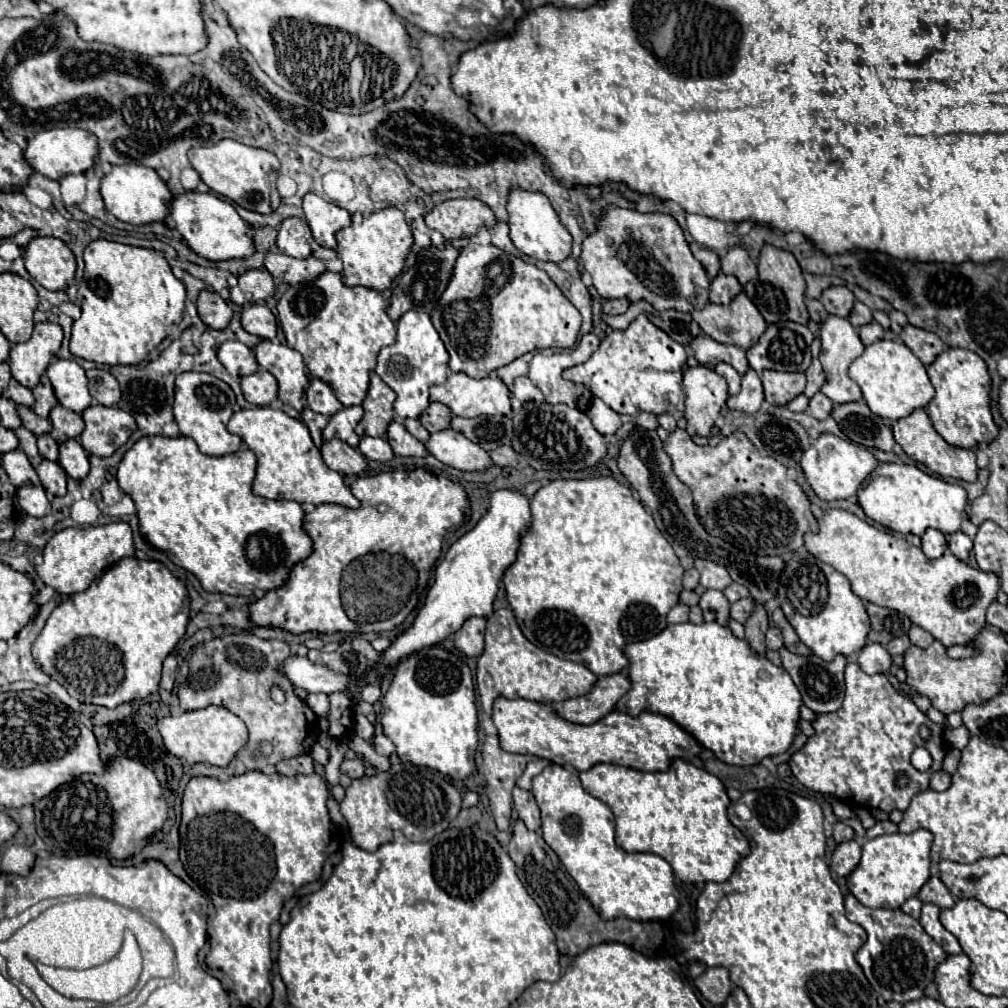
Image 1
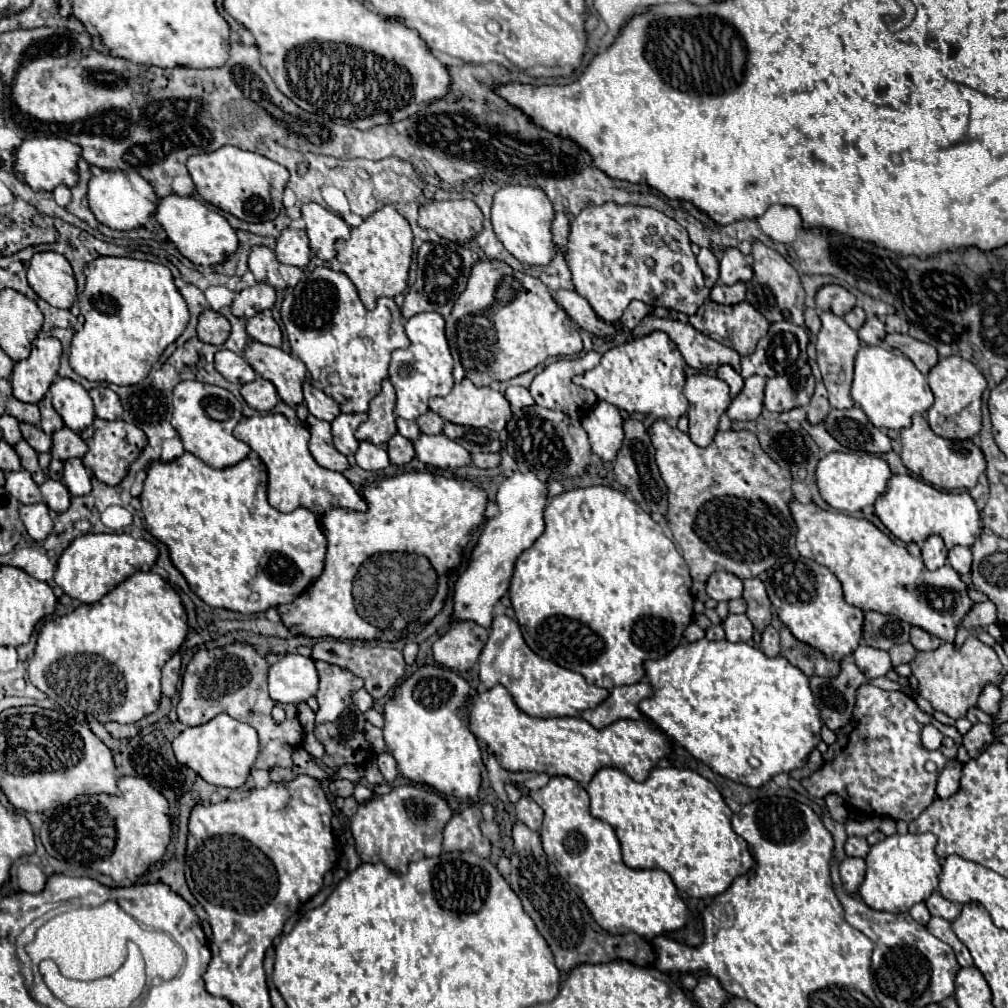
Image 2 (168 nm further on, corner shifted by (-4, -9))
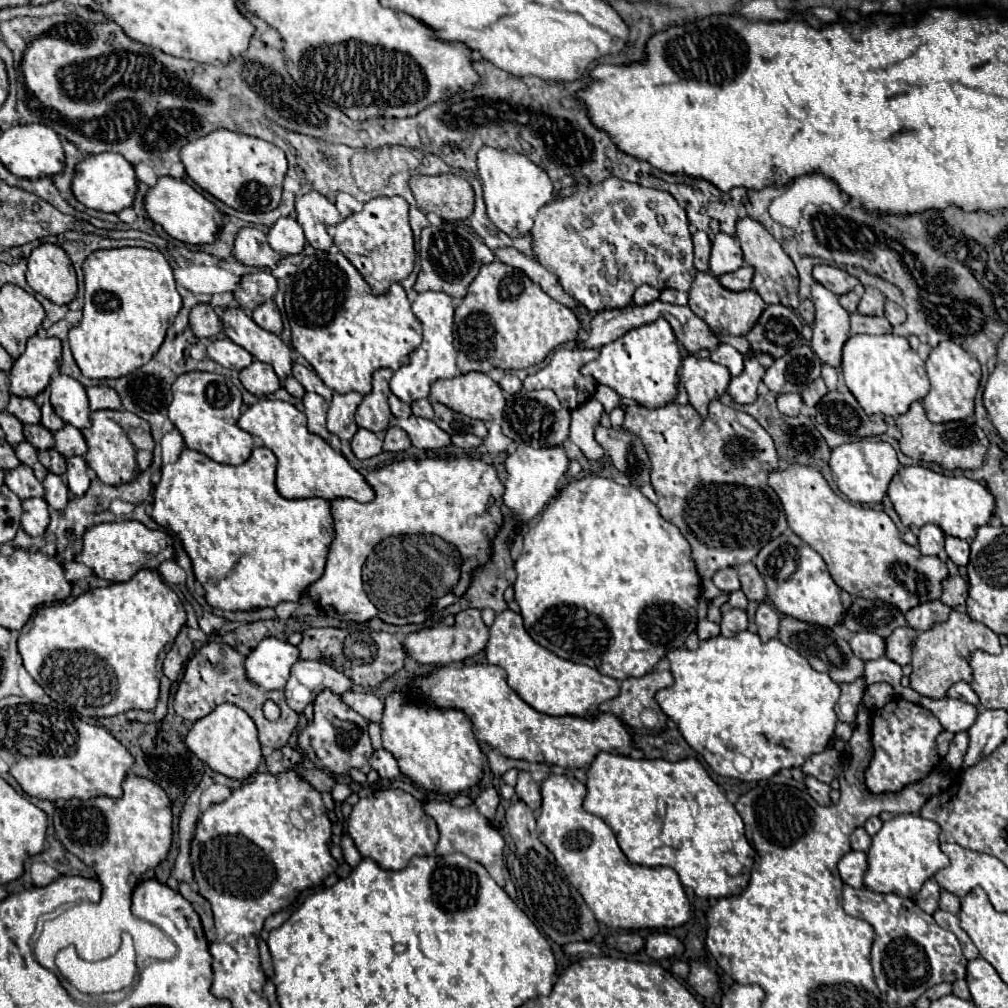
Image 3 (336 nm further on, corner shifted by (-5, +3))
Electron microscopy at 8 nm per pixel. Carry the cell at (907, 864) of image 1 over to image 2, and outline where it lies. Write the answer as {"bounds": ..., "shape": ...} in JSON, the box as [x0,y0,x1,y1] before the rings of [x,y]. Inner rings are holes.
{"bounds":[860,834,940,912],"shape":[[[894,834],[874,844],[866,856],[866,878],[860,886],[860,896],[872,910],[880,912],[908,912],[914,904],[924,902],[938,886],[940,862],[934,852],[934,834]]]}

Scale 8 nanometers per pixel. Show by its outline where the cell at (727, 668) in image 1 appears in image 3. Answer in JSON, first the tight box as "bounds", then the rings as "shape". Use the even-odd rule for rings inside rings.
{"bounds":[657,630,839,782],"shape":[[[743,630],[731,638],[715,636],[707,642],[699,642],[697,650],[671,650],[667,660],[671,662],[675,684],[659,690],[657,702],[677,724],[689,746],[705,758],[713,772],[721,776],[753,782],[771,778],[783,768],[799,768],[809,756],[823,752],[835,732],[839,684],[827,674],[811,668],[799,652],[785,646],[779,638],[761,642],[757,634]]]}

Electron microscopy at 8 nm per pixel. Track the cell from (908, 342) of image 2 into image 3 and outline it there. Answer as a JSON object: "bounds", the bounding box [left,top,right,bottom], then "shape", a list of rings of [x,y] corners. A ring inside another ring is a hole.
{"bounds":[851,312,891,334],"shape":[[[859,312],[851,314],[851,334],[885,334],[891,332],[891,324],[879,316],[863,316]]]}

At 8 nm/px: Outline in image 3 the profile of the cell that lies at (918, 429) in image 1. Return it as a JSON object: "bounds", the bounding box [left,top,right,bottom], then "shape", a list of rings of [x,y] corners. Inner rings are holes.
{"bounds":[895,402,989,470],"shape":[[[913,402],[909,406],[909,412],[895,418],[899,432],[903,438],[899,440],[901,452],[911,458],[919,458],[925,462],[935,462],[943,470],[975,470],[983,464],[985,452],[989,448],[989,440],[985,432],[973,422],[973,418],[957,420],[957,422],[945,422],[945,424],[933,424],[927,420],[923,404]]]}

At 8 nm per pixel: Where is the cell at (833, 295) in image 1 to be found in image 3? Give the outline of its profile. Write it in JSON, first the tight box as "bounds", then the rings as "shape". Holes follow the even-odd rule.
{"bounds":[813,264,859,296],"shape":[[[819,264],[813,268],[813,278],[823,284],[827,290],[831,290],[833,294],[841,296],[841,294],[847,294],[851,292],[859,280],[851,274],[847,274],[845,270],[841,268],[835,268],[835,266],[827,266],[827,264]]]}

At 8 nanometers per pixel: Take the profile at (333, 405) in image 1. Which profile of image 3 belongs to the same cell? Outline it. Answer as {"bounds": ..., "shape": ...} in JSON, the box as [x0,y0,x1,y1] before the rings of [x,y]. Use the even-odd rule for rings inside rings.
{"bounds":[291,362,333,402],"shape":[[[293,362],[291,374],[301,382],[301,386],[303,386],[307,392],[315,392],[315,394],[323,396],[327,402],[331,400],[331,394],[333,394],[333,392],[323,384],[323,380],[317,376],[315,370],[309,370],[309,368],[305,368],[303,364]]]}

